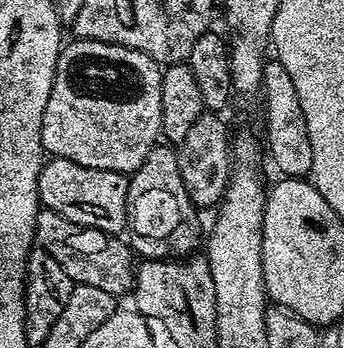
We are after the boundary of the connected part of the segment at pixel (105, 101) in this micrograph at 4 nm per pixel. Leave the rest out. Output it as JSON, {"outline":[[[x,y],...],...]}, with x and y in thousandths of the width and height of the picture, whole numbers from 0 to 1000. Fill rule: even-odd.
{"outline":[[[206,112],[172,144],[154,250],[142,261],[142,296],[131,296],[131,330],[119,342],[119,411],[148,451],[212,457],[235,480],[282,480],[282,491],[340,491],[378,503],[422,468],[422,445],[465,402],[468,365],[468,227],[474,198],[395,141],[331,129],[314,118]]]}

